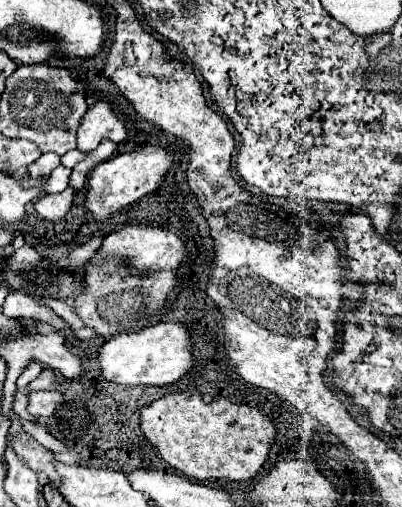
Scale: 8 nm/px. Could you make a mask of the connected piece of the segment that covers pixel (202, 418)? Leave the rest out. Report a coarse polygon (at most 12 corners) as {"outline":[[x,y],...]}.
{"outline":[[166,394],[138,410],[194,480],[260,474],[276,422],[246,404]]}

